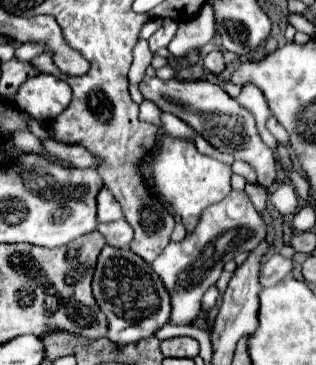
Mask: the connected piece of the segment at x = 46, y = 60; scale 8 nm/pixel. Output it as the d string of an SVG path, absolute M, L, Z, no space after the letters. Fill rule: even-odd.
M44 52L44 54L40 54L38 58L34 58L32 64L34 64L40 72L49 71L49 73L54 75L54 60L52 60L52 54L50 54L50 52Z

